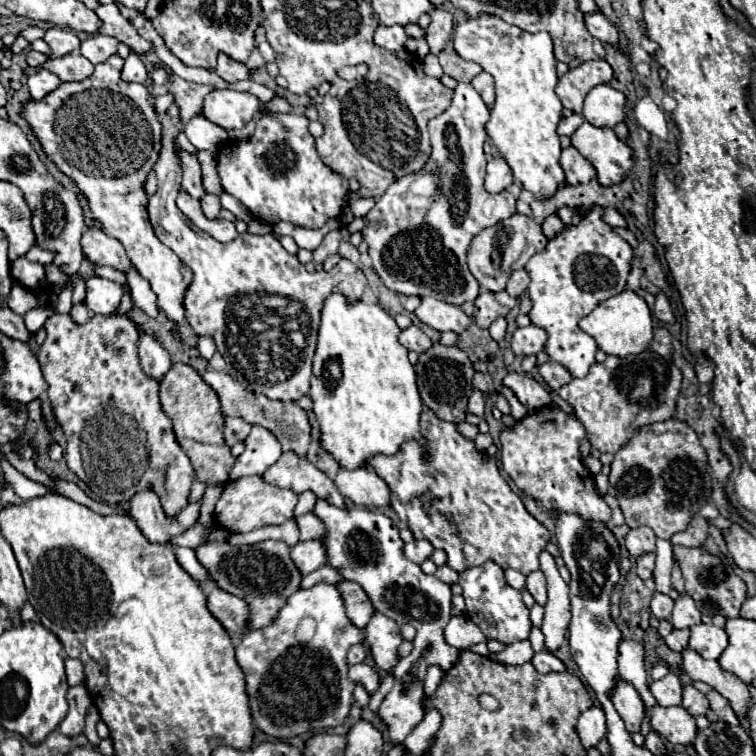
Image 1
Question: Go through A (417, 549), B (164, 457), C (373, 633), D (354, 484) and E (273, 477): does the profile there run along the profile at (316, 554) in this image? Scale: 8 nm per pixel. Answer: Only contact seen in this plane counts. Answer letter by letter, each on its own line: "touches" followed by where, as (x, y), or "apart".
A: apart
B: apart
C: apart
D: apart
E: apart

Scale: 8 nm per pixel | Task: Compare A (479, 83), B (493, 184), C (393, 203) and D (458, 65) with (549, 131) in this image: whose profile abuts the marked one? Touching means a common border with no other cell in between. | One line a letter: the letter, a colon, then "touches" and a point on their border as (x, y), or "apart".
A: touches (493, 85)
B: touches (508, 166)
C: touches (486, 124)
D: touches (470, 61)

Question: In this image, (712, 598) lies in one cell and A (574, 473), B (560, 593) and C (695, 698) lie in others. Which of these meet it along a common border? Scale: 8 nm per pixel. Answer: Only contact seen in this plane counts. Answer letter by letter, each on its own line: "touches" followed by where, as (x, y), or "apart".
A: apart
B: apart
C: apart

